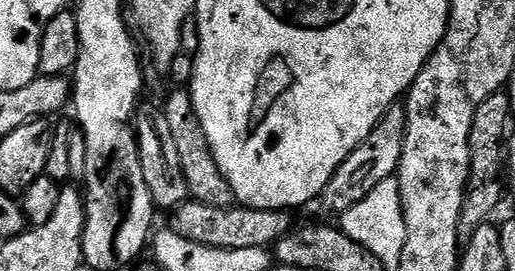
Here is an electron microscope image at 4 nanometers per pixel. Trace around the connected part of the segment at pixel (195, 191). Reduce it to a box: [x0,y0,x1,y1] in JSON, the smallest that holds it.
[162,88,234,208]

